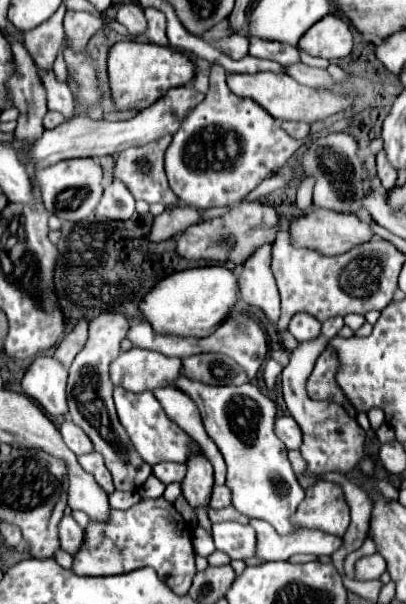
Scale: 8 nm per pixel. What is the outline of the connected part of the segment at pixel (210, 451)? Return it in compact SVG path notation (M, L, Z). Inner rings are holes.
M175 387L155 389L153 395L161 403L161 407L165 409L167 417L171 421L175 421L187 435L191 435L201 445L201 449L205 449L205 455L213 463L213 469L215 469L215 483L223 485L225 483L225 461L223 461L219 449L215 447L215 443L205 433L199 411L193 405L193 401Z

